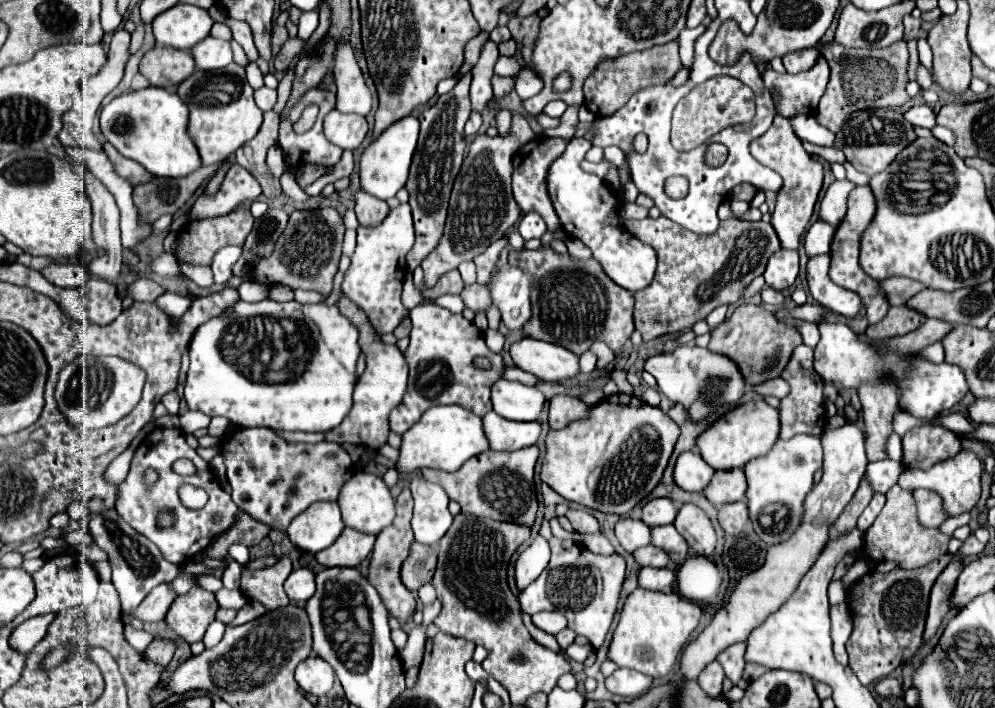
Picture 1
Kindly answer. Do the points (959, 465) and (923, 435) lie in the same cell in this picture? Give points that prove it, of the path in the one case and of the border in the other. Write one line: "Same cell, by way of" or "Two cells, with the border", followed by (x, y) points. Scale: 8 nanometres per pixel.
Two cells, with the border (905, 467), (927, 470), (942, 460), (954, 458), (963, 449)

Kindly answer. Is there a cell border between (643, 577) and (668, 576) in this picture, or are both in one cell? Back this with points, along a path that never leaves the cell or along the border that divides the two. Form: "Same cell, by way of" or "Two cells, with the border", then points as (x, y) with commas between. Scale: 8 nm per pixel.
Same cell, by way of (656, 577)

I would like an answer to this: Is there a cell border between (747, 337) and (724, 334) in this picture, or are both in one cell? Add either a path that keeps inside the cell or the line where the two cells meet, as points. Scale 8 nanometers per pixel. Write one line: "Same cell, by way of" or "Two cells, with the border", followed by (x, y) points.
Same cell, by way of (741, 319), (723, 332)

